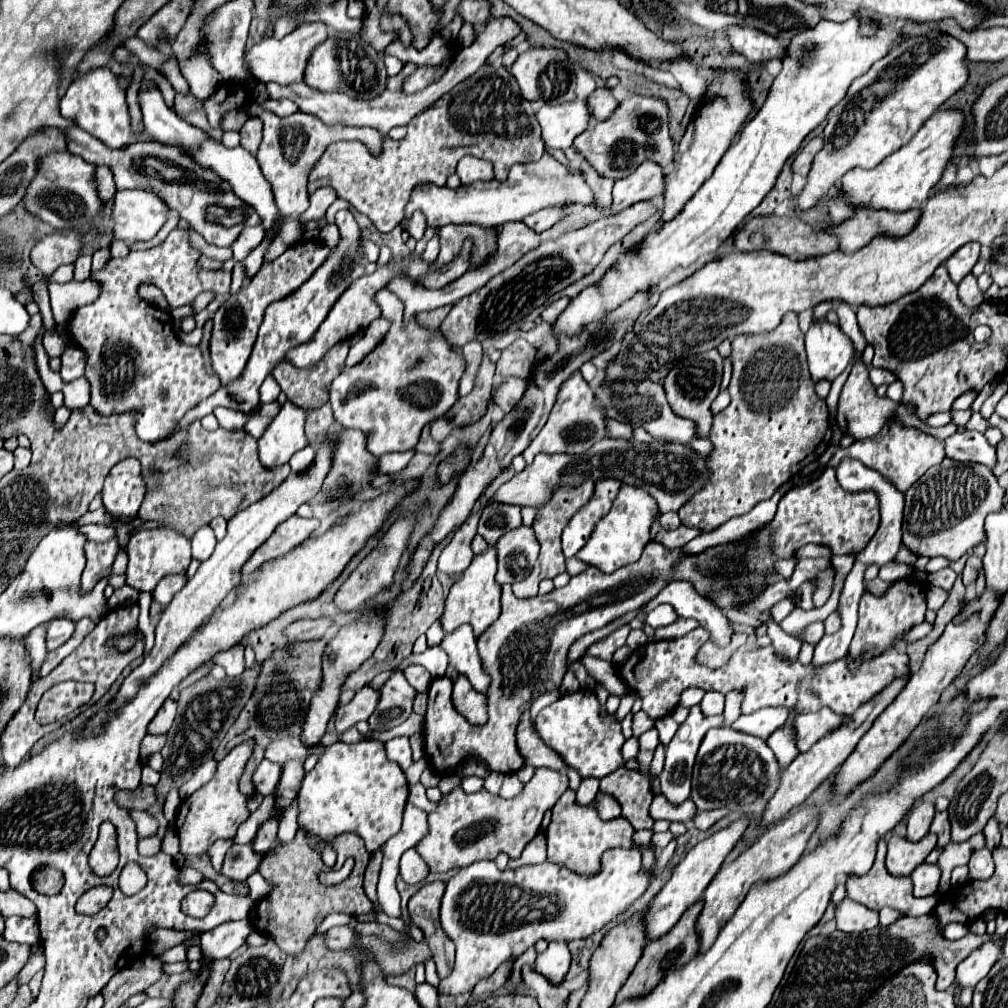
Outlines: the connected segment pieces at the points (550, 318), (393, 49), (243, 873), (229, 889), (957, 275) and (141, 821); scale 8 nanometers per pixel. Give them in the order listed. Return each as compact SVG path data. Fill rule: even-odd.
M563 296L563 298L561 298L561 300L557 300L557 302L553 302L541 313L542 320L544 322L555 322L559 314L561 314L561 310L566 308L568 304L569 298L567 298L567 296Z
M435 36L431 42L429 42L429 46L425 46L423 50L417 50L415 46L411 46L411 48L405 48L399 40L393 40L387 48L385 48L385 52L387 54L393 54L393 56L397 56L401 62L413 62L413 64L417 64L417 66L429 66L429 64L441 64L441 62L445 62L447 58L453 58L455 54L453 54L453 42L449 42L449 40L445 40L445 38L441 38L441 36Z
M233 844L223 862L223 874L231 880L245 880L257 870L263 856L253 850L251 844Z
M232 881L220 887L220 890L230 895L250 898L250 889L246 881Z
M969 242L969 244L961 246L961 248L945 262L945 266L947 266L947 270L949 270L949 276L953 276L953 282L959 284L959 282L963 280L963 276L971 272L971 268L973 268L973 266L977 264L977 260L979 260L979 252L981 252L981 244Z
M133 810L131 812L131 818L137 826L137 834L139 838L145 838L145 836L153 836L157 832L157 820L153 816L149 816L147 812L139 812L139 810Z

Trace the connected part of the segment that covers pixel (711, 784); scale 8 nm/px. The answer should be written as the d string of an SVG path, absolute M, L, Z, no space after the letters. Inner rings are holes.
M711 728L697 752L693 774L693 802L697 810L753 804L771 780L779 780L781 766L765 740L733 728ZM759 780L759 792L757 792Z

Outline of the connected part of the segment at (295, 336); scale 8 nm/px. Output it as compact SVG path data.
M339 210L339 214L335 216L335 224L339 226L341 238L343 238L337 246L337 252L333 252L333 256L329 256L329 260L325 260L325 264L301 288L297 288L293 294L285 296L285 300L277 300L277 302L269 304L269 308L265 312L265 320L259 328L257 342L255 342L253 352L251 352L251 360L247 362L247 368L241 374L241 380L235 380L233 384L229 384L229 388L219 388L213 396L203 400L197 408L189 410L183 418L183 422L175 426L175 430L197 420L197 418L203 418L215 406L231 406L231 408L243 410L243 412L253 410L259 402L259 388L261 388L263 380L271 374L273 366L289 350L313 340L317 328L325 320L329 308L335 304L337 296L341 296L341 292L351 284L351 280L361 278L363 268L365 268L365 256L363 256L363 250L359 248L359 226L353 218L353 212L351 210Z

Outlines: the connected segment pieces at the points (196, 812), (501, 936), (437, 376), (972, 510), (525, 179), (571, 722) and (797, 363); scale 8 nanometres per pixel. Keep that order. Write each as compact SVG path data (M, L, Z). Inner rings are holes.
M249 738L235 746L217 766L217 772L211 782L201 786L197 792L193 792L189 798L183 800L177 820L181 820L181 826L177 828L179 838L181 838L181 852L187 856L195 854L205 854L217 840L233 840L237 834L237 828L249 818L249 808L247 808L247 796L239 792L239 778L245 770L247 760L253 754L255 740Z
M613 848L601 858L601 872L595 876L579 876L557 864L535 864L521 866L517 870L499 870L495 862L481 860L467 868L461 868L449 882L441 902L441 926L443 932L453 940L457 954L453 970L439 982L443 996L459 996L471 992L475 984L489 978L503 962L511 962L521 956L539 940L579 940L601 930L605 924L621 916L649 886L649 872L641 872L641 852Z
M381 288L375 294L375 302L383 310L383 316L389 318L393 324L389 332L385 334L383 342L377 344L377 348L365 356L359 364L345 368L331 384L331 396L329 404L333 406L335 420L345 428L359 428L369 438L369 452L375 456L383 456L387 452L405 452L417 446L421 438L421 430L431 424L437 418L443 418L453 404L457 402L459 394L459 380L467 368L463 356L455 352L451 346L447 346L447 340L433 330L421 328L415 320L411 320L403 328L403 302L389 292L387 288Z
M945 458L905 492L903 544L917 556L945 556L953 562L985 540L985 516L1003 508L1003 496L1005 490L987 466Z
M549 152L541 156L539 162L515 164L505 182L475 182L471 186L459 186L451 190L447 186L423 184L413 188L411 200L405 206L405 218L411 218L415 212L423 212L427 226L443 224L477 224L477 226L501 226L509 220L523 220L527 214L541 210L545 206L563 206L569 202L593 204L593 194L587 188L579 172L571 172L557 162Z
M577 690L575 694L561 696L557 702L549 704L545 710L539 712L535 724L545 744L559 752L565 758L567 766L577 768L583 778L603 778L621 764L625 764L621 758L621 746L625 742L621 724L611 714L607 718L599 716L599 702L593 690Z
M787 312L777 330L755 336L735 336L731 360L731 404L713 416L713 426L709 432L709 440L715 446L713 454L709 456L709 468L713 474L709 484L705 484L705 488L701 488L701 492L697 492L697 496L693 496L693 500L679 510L679 518L685 526L703 528L705 532L717 528L733 516L749 512L757 502L771 498L773 492L791 478L791 474L819 458L829 448L833 435L828 407L825 400L815 394L813 380L807 370L803 332L799 330L795 312Z

